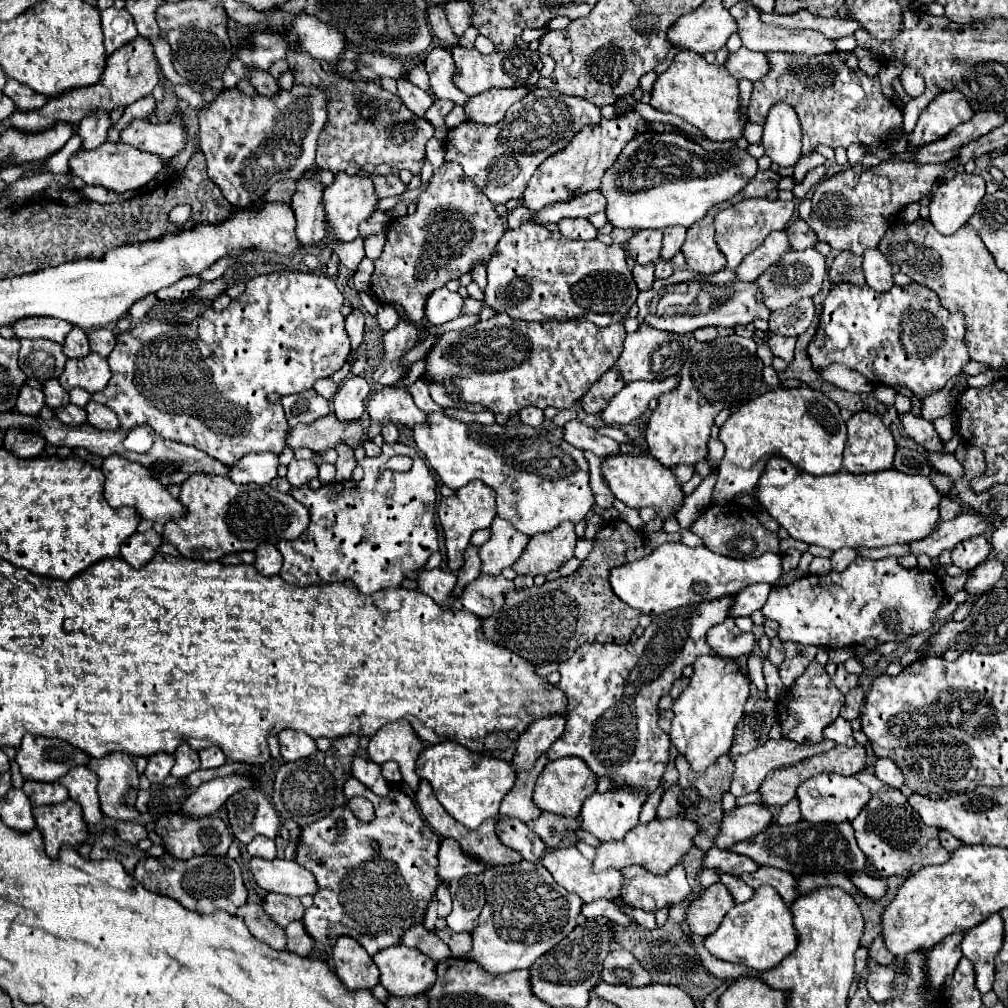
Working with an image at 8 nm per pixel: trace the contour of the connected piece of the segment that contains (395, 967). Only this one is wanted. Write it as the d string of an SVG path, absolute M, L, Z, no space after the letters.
M390 946L372 956L380 970L380 984L392 996L422 994L436 980L436 964L416 948Z

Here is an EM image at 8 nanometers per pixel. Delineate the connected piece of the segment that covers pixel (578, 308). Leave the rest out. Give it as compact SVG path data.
M526 222L526 224L522 224L520 228L516 228L516 230L506 230L506 232L504 232L504 236L500 238L500 242L498 242L498 246L496 246L496 254L494 254L492 260L488 262L488 288L486 288L486 292L484 292L484 300L478 302L478 300L474 300L474 298L466 298L466 300L464 300L464 314L478 314L478 312L484 308L484 304L488 304L488 306L492 306L496 312L506 312L510 318L516 318L516 320L534 320L534 322L546 322L546 320L588 320L588 322L596 324L598 328L606 328L606 326L610 326L610 324L614 324L614 322L622 322L622 320L626 318L628 310L630 310L632 304L636 302L636 296L638 296L638 288L636 288L634 278L632 278L632 274L630 274L630 268L628 268L628 264L626 264L626 252L624 252L624 248L622 248L620 244L610 244L610 246L606 246L606 244L602 244L602 242L598 242L598 240L576 242L576 240L564 238L560 232L550 232L550 230L544 228L544 226L538 226L538 224L534 224L534 222Z

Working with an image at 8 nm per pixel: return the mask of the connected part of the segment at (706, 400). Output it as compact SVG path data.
M738 334L726 336L726 338L718 338L712 342L696 342L690 348L690 356L684 362L682 374L680 374L680 384L674 392L668 392L664 396L658 398L658 408L652 412L652 416L646 422L646 444L648 444L648 452L666 468L676 468L678 464L686 464L692 466L700 460L704 460L708 456L708 440L710 440L710 428L714 424L716 414L722 408L734 408L734 404L738 402L738 406L746 404L752 398L752 392L758 392L762 386L762 360L756 356L756 342L752 338L742 338Z

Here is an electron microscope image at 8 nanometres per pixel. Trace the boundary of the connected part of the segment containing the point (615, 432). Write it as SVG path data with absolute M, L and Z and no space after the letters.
M600 426L600 428L598 428L598 434L608 436L608 438L612 438L612 440L616 440L618 444L630 442L630 438L628 438L620 428L616 428L616 426Z

